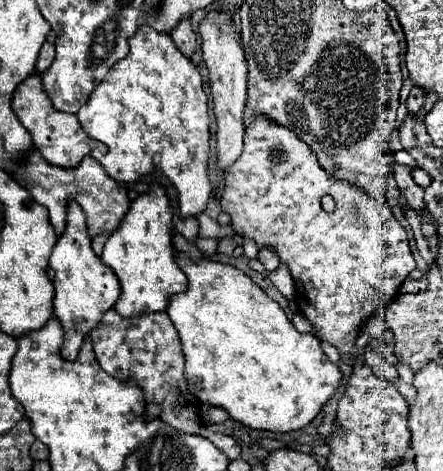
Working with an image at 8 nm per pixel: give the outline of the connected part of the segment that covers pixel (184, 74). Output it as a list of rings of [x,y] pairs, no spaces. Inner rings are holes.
[[[142,25],[138,33],[128,41],[130,55],[116,63],[108,73],[104,83],[96,85],[96,91],[88,97],[88,103],[80,107],[78,119],[84,131],[104,143],[108,153],[100,159],[100,165],[108,175],[120,183],[136,183],[144,175],[160,169],[178,191],[180,217],[198,217],[206,211],[212,185],[208,179],[208,157],[210,157],[210,117],[208,117],[208,99],[202,89],[202,77],[190,59],[180,55],[166,33]],[[154,155],[160,157],[160,163],[154,163]]]

